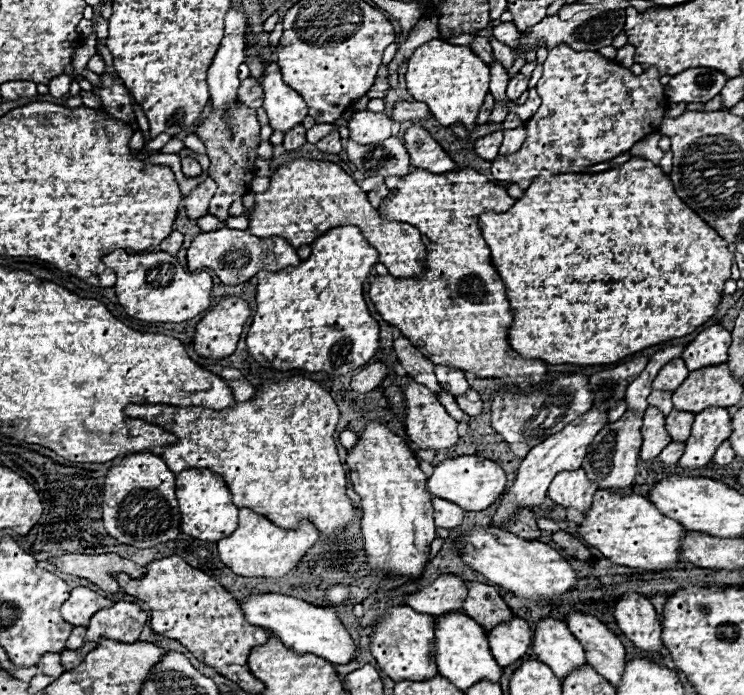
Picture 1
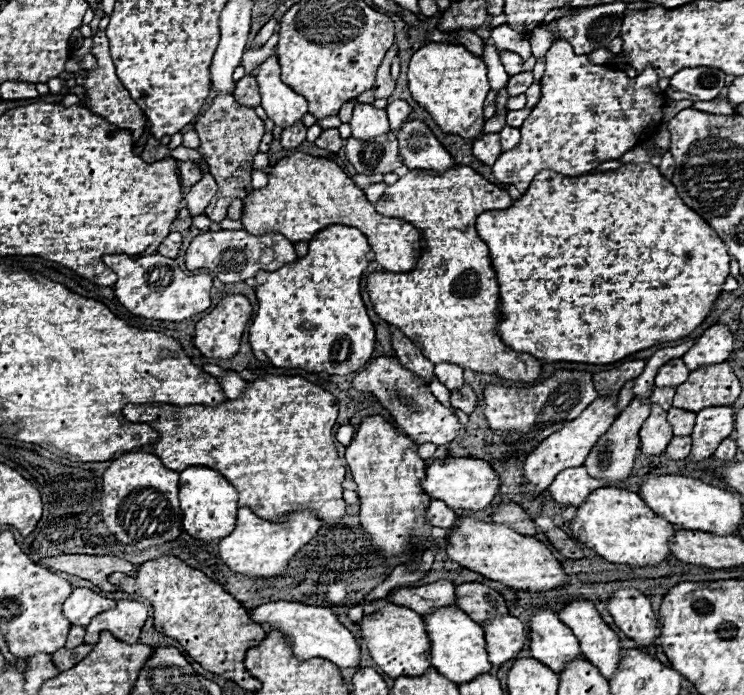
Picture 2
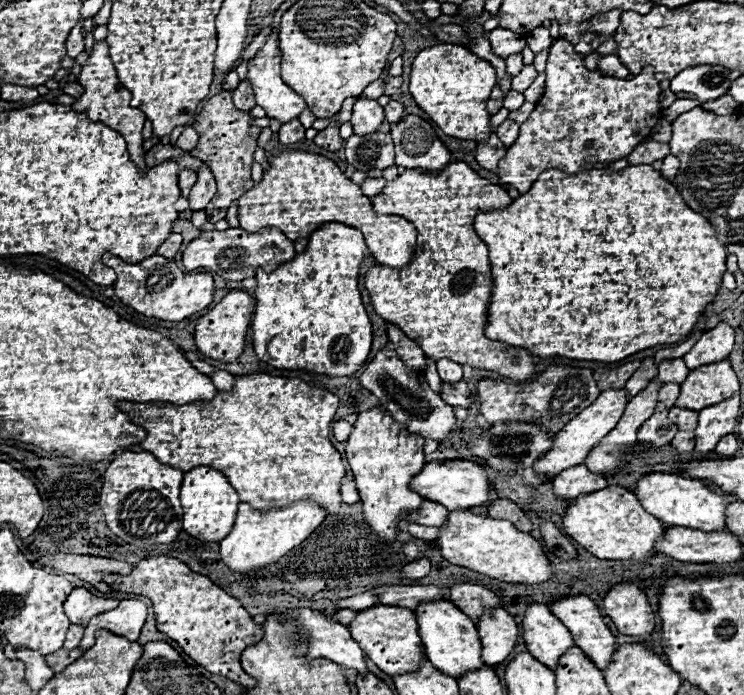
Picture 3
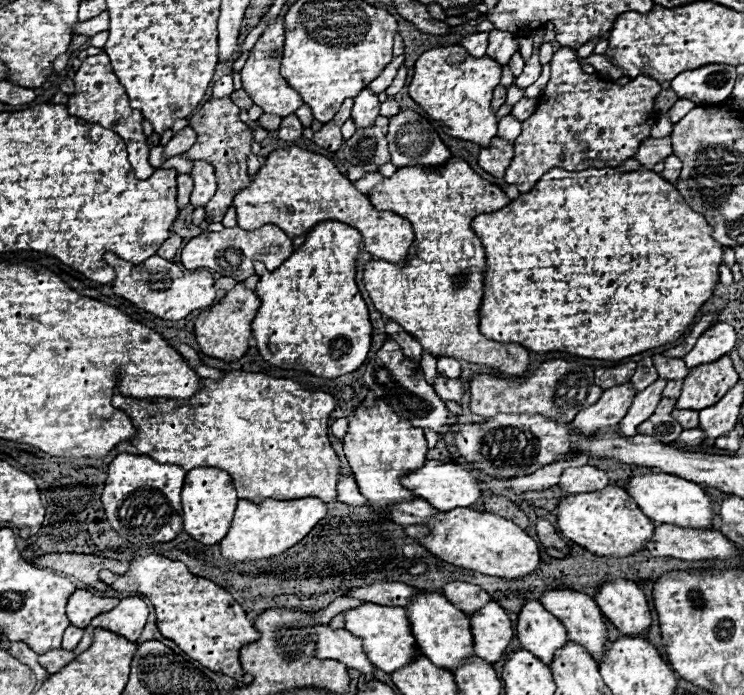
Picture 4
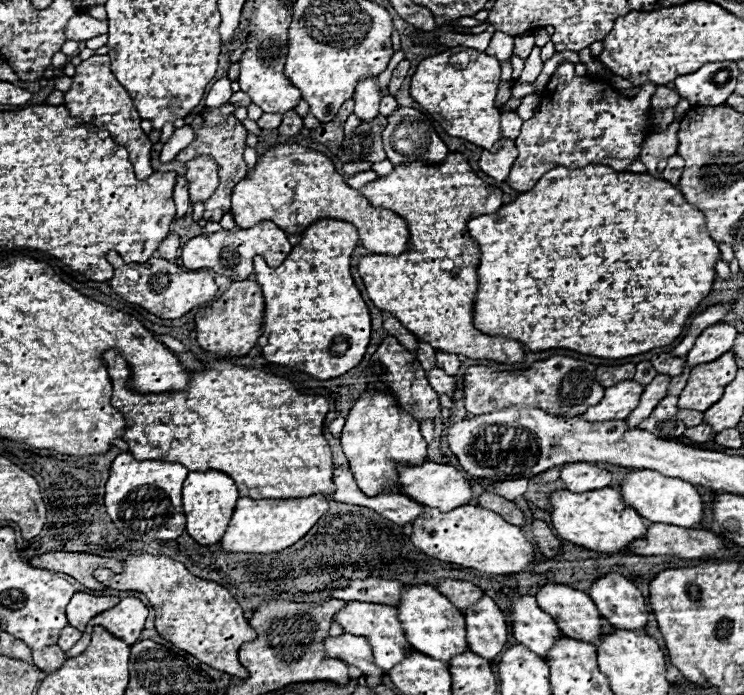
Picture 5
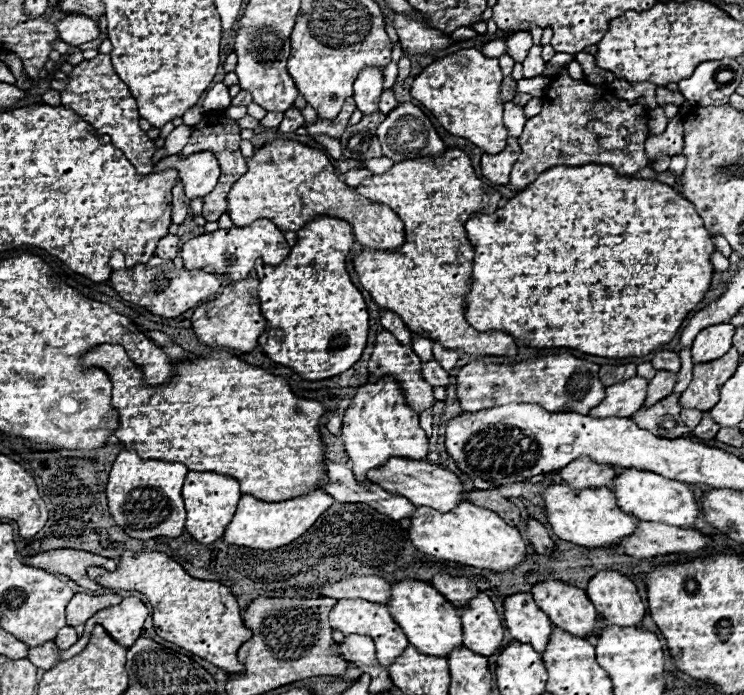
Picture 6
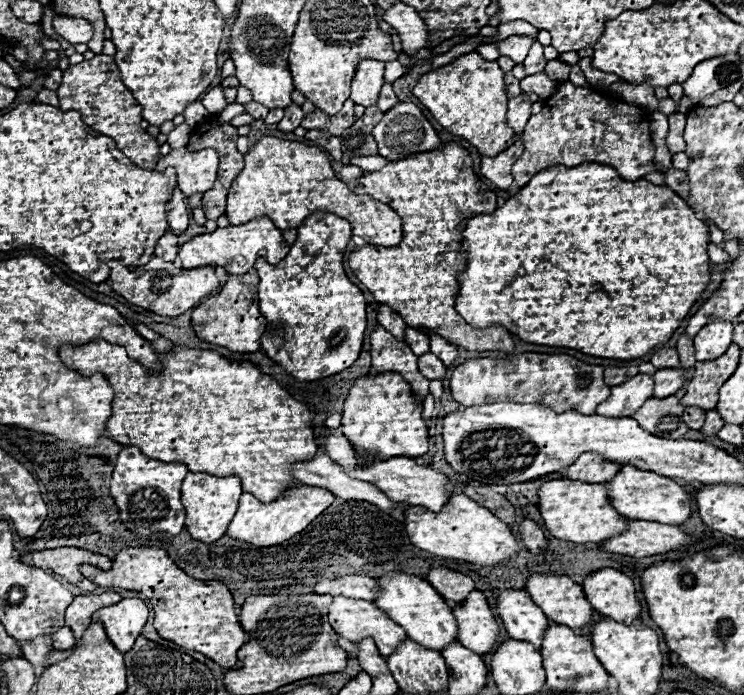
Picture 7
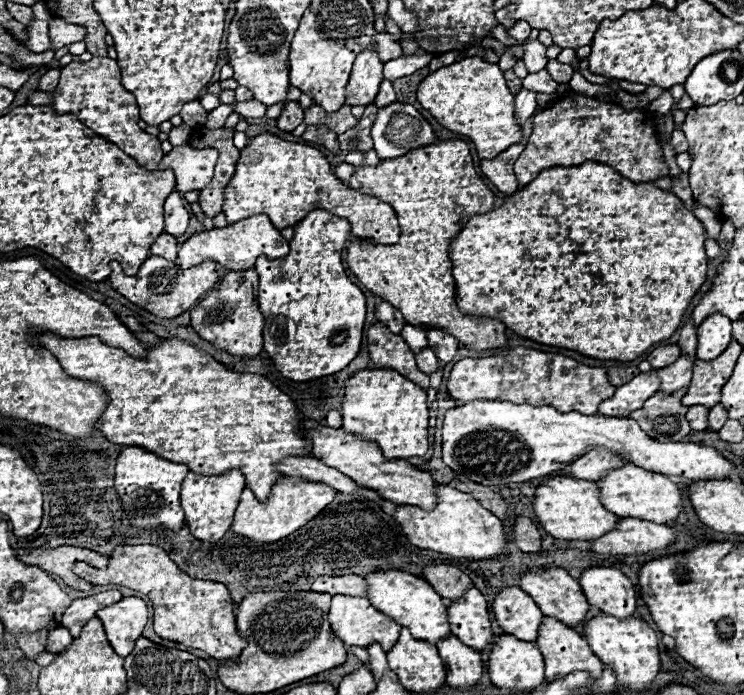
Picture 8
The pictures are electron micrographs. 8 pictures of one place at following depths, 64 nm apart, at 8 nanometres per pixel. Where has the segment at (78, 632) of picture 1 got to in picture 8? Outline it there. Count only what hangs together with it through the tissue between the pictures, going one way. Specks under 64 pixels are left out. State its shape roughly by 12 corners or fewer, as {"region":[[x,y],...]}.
{"region":[[66,628],[48,632],[46,652],[60,654],[72,642]]}

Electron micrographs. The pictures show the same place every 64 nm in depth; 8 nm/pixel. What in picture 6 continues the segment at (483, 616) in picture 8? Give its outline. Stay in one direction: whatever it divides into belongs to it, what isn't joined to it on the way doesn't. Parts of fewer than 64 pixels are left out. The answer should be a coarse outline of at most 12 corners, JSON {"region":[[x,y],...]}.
{"region":[[486,594],[458,608],[462,644],[492,656],[504,638]]}

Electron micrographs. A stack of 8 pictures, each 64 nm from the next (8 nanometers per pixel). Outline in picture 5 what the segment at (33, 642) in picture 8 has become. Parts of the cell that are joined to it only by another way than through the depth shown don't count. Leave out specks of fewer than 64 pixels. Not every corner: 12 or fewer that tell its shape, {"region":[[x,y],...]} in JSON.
{"region":[[58,646],[32,650],[32,660],[42,672],[50,674],[66,662]]}

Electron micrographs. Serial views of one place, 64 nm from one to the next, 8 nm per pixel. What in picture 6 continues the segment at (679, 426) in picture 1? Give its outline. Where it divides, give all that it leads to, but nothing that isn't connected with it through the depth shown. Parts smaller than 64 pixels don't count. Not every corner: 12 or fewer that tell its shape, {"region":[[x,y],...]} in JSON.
{"region":[[684,408],[680,418],[688,428],[700,424],[704,412]]}

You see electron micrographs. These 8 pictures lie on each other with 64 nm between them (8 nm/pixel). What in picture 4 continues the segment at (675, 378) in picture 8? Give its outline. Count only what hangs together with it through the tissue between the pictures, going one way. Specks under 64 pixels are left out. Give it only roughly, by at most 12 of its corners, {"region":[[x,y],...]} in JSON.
{"region":[[658,378],[636,394],[620,422],[622,436],[654,414],[666,380]]}

